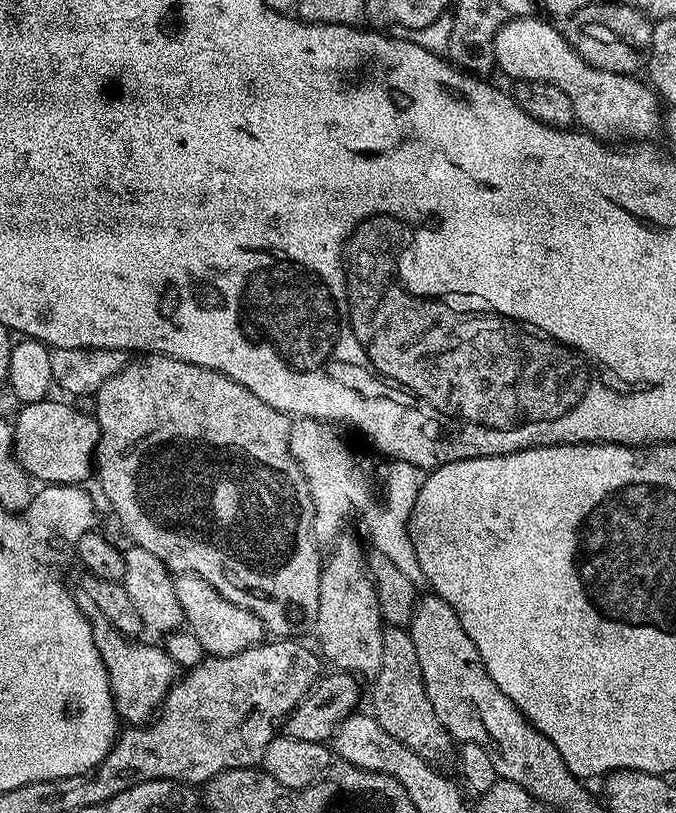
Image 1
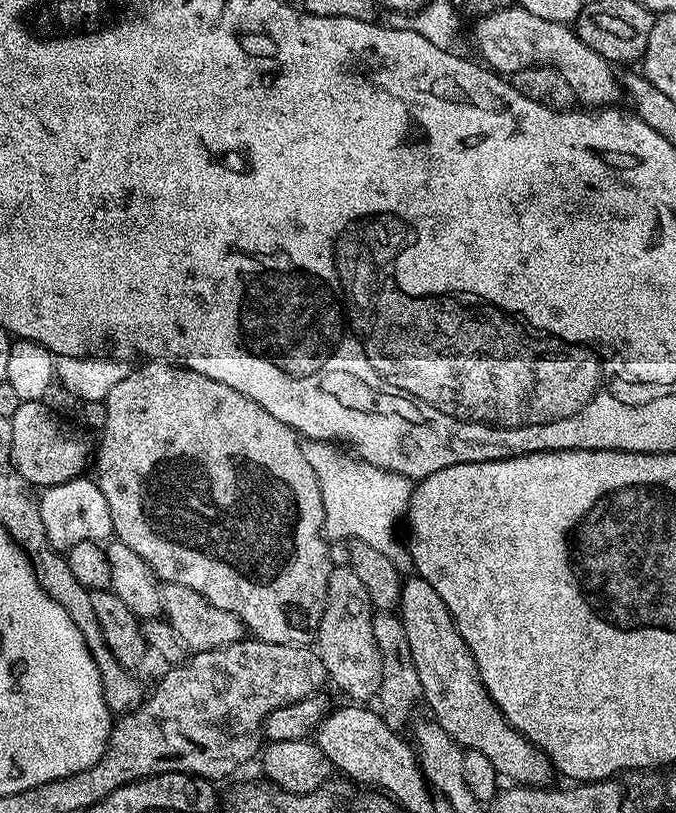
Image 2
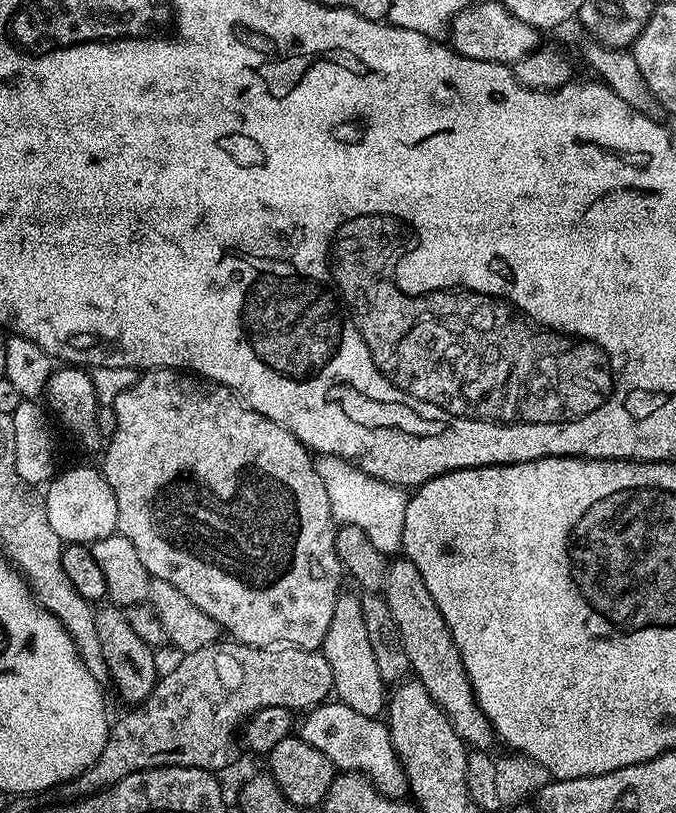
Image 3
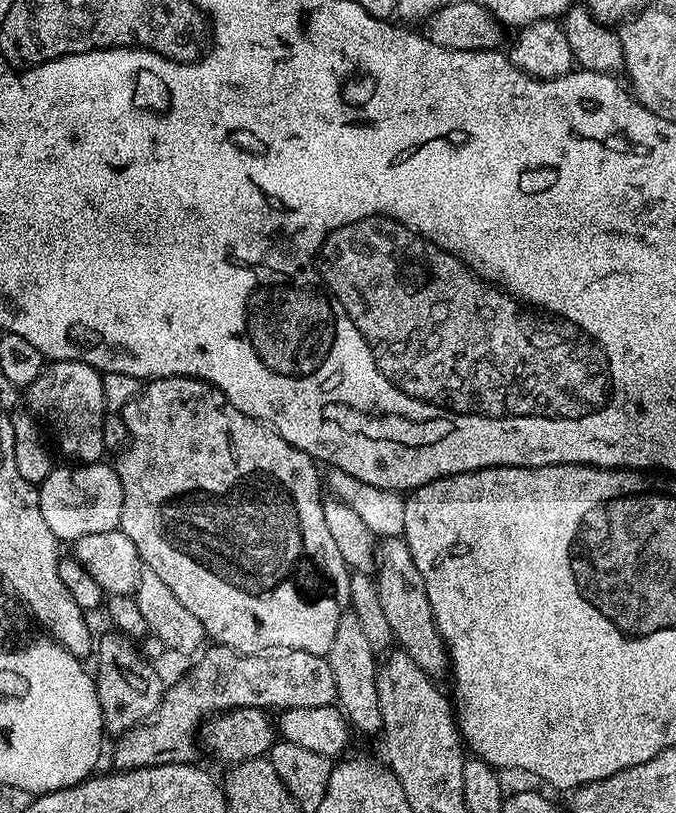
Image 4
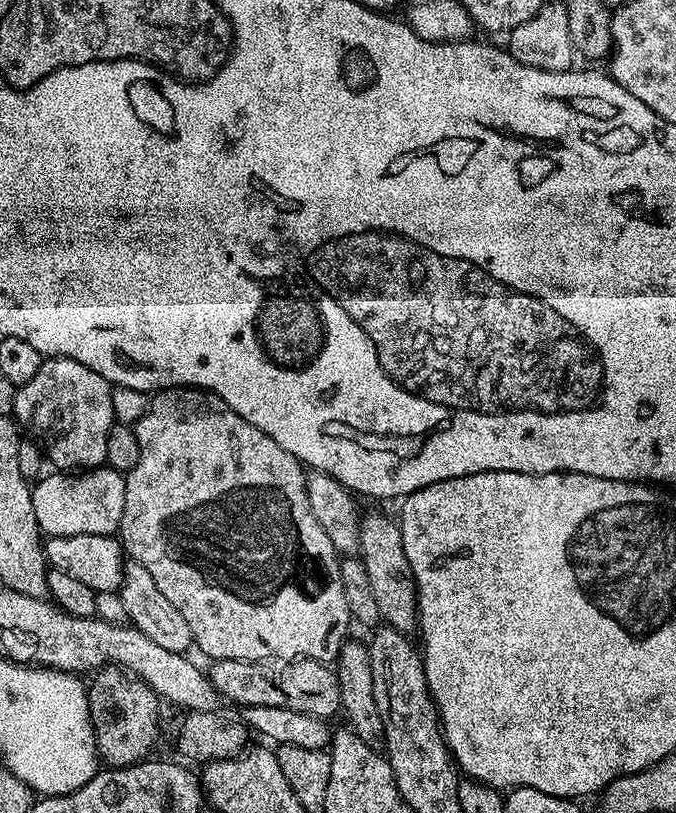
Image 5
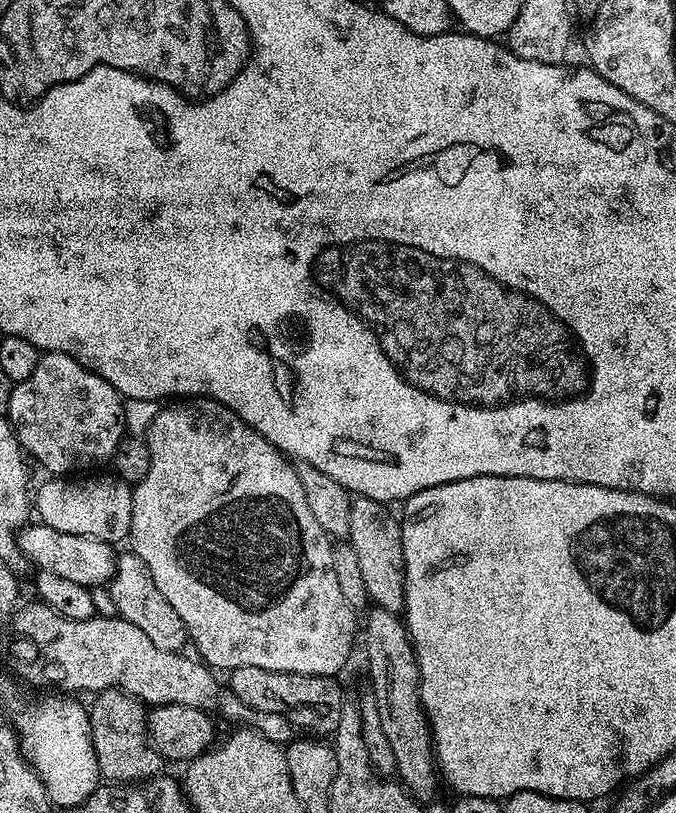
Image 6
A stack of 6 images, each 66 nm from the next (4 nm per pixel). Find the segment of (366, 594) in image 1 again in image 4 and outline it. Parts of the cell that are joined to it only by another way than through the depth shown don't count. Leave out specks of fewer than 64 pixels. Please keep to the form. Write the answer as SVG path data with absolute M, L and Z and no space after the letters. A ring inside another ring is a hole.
M345 611L338 622L338 630L334 634L334 642L330 645L327 662L334 674L336 687L336 704L353 729L360 732L376 732L382 729L382 706L378 706L378 654L370 650L370 641L364 637L358 618L352 611Z

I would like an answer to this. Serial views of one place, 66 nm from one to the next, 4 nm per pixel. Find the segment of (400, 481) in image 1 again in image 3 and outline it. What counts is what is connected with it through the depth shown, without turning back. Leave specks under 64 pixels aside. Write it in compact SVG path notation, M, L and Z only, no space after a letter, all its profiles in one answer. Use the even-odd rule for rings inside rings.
M320 456L316 460L316 473L322 478L330 500L335 523L358 526L369 535L374 546L385 554L399 553L404 547L404 523L409 493L398 484L387 484L366 474L355 464L339 456Z

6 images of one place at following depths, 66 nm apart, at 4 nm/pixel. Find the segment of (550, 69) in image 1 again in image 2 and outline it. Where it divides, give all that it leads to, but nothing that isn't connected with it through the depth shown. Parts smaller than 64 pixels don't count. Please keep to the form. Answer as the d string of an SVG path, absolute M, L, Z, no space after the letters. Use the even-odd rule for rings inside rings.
M519 6L500 8L481 15L477 20L480 21L472 28L475 55L493 72L511 74L523 68L553 68L566 78L573 97L584 103L581 105L612 106L617 103L616 95L621 95L622 88L617 73L612 73L613 65L602 58L602 54L590 50L590 46L586 46L569 25L538 18L538 14L530 14L530 10Z

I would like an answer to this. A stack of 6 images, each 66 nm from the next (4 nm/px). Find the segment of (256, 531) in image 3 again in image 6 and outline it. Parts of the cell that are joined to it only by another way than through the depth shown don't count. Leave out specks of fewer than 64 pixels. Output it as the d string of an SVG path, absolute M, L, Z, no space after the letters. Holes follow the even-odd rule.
M207 396L161 407L147 430L146 439L150 446L150 470L146 470L146 478L139 480L132 490L130 548L138 558L142 558L142 562L146 562L146 570L150 570L154 586L162 590L166 602L170 602L178 618L182 618L191 647L200 651L197 652L199 659L213 670L258 666L262 670L275 672L339 677L352 656L352 643L358 640L358 616L338 591L333 541L324 533L322 526L318 526L314 514L310 514L310 502L306 502L306 490L302 490L302 482L298 482L295 463L279 452L265 436L255 432L237 412L230 411L217 400L209 400Z

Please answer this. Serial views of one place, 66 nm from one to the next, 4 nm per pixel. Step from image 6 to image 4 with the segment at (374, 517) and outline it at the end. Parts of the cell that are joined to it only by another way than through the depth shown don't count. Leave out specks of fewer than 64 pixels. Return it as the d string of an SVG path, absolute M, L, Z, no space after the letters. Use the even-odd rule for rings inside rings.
M385 536L376 545L376 570L374 573L374 579L376 585L378 586L378 602L382 602L382 611L386 614L386 619L390 621L390 630L392 631L393 641L403 651L410 654L410 658L414 658L414 662L418 662L418 666L422 666L422 670L427 676L433 678L440 678L440 675L447 673L449 671L450 665L448 662L448 649L444 646L444 639L440 637L440 631L436 629L436 623L432 620L432 611L430 610L430 602L428 601L428 595L426 594L426 586L422 582L422 574L418 574L418 566L414 566L414 558L410 554L410 546L404 541L403 536Z

